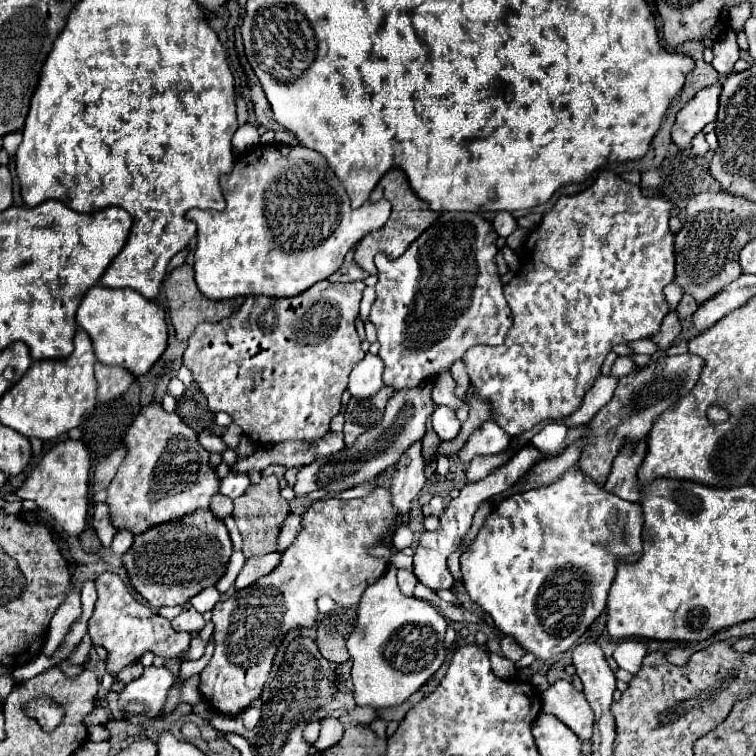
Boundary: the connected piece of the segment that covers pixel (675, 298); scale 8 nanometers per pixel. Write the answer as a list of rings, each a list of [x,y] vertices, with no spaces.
[[[669,283],[669,285],[665,287],[663,295],[665,295],[667,303],[669,303],[669,309],[675,309],[675,307],[677,307],[677,303],[681,301],[681,297],[683,297],[683,291],[681,291],[681,287],[679,287],[679,285]]]

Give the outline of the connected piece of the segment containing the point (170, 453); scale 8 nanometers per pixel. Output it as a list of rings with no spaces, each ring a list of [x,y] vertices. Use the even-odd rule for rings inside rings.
[[[151,403],[141,409],[133,425],[129,427],[123,447],[127,451],[121,467],[117,469],[117,475],[113,477],[111,485],[107,487],[107,507],[111,523],[117,531],[127,529],[133,535],[139,535],[147,531],[149,527],[155,527],[159,523],[167,523],[171,519],[181,519],[197,509],[209,509],[209,503],[213,495],[219,493],[221,479],[217,475],[217,469],[209,463],[209,451],[201,447],[197,433],[175,413],[165,411],[161,403]]]

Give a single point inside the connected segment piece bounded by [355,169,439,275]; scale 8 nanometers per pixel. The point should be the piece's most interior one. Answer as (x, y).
(411, 216)

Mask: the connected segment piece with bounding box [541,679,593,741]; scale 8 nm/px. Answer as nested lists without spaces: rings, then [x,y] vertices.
[[[559,679],[549,689],[541,693],[543,713],[561,719],[581,741],[591,737],[593,711],[581,691],[577,691],[569,681]]]

